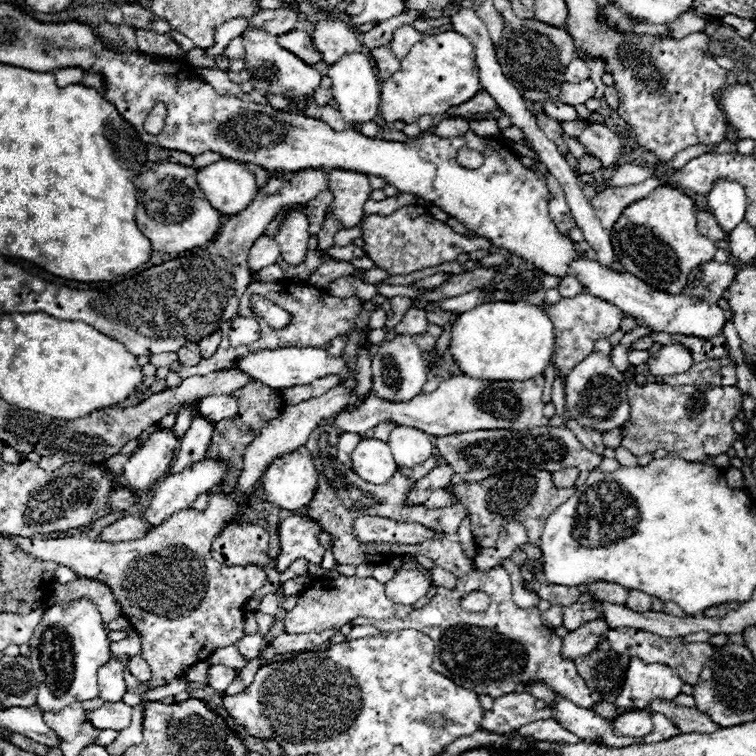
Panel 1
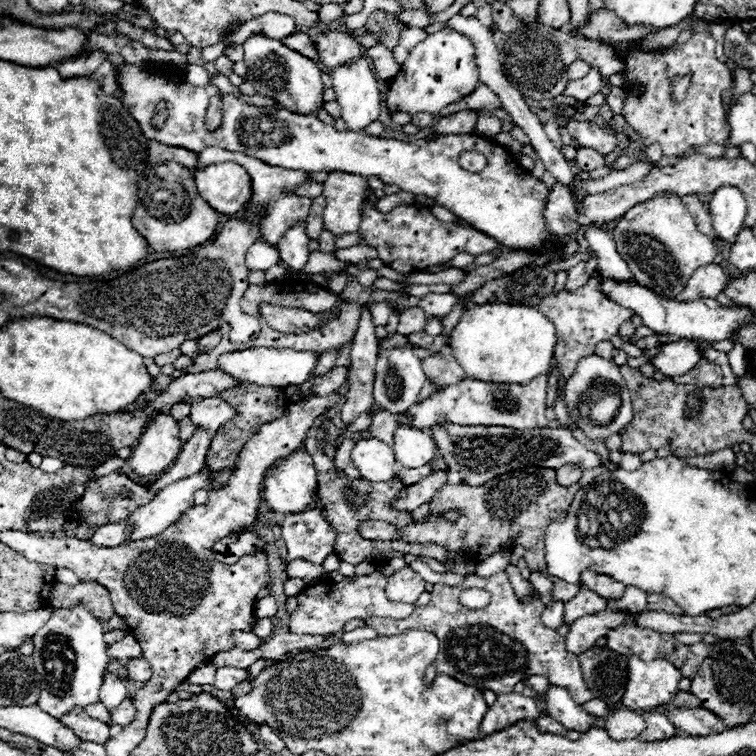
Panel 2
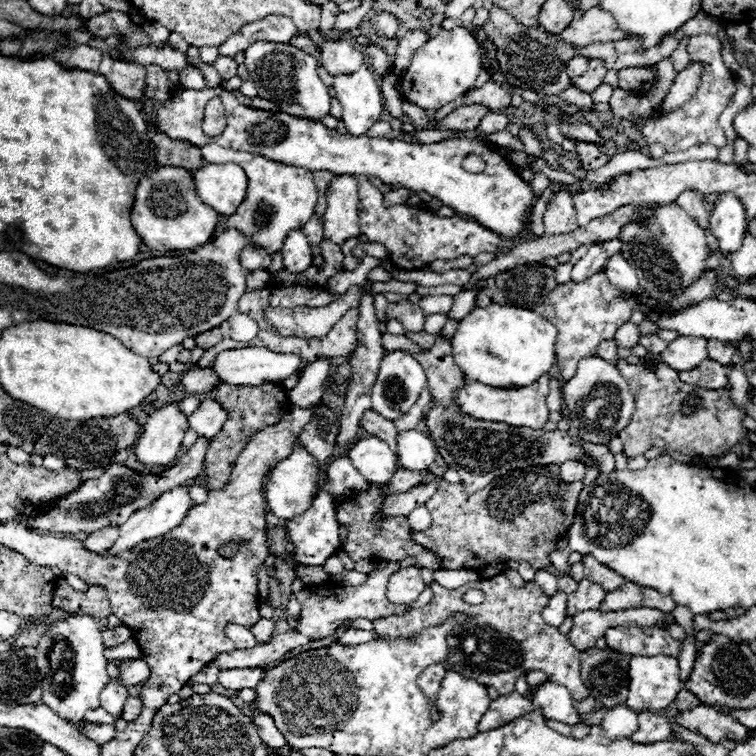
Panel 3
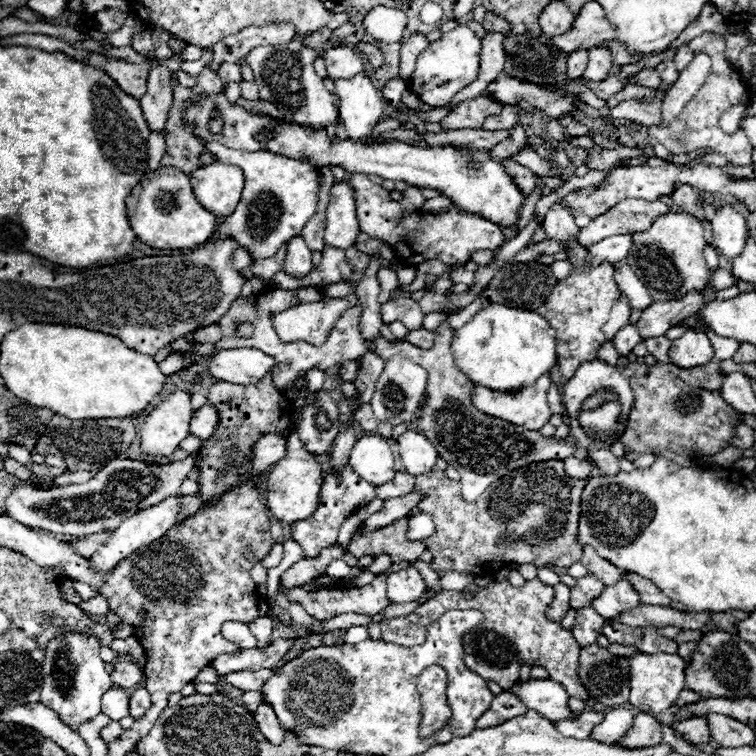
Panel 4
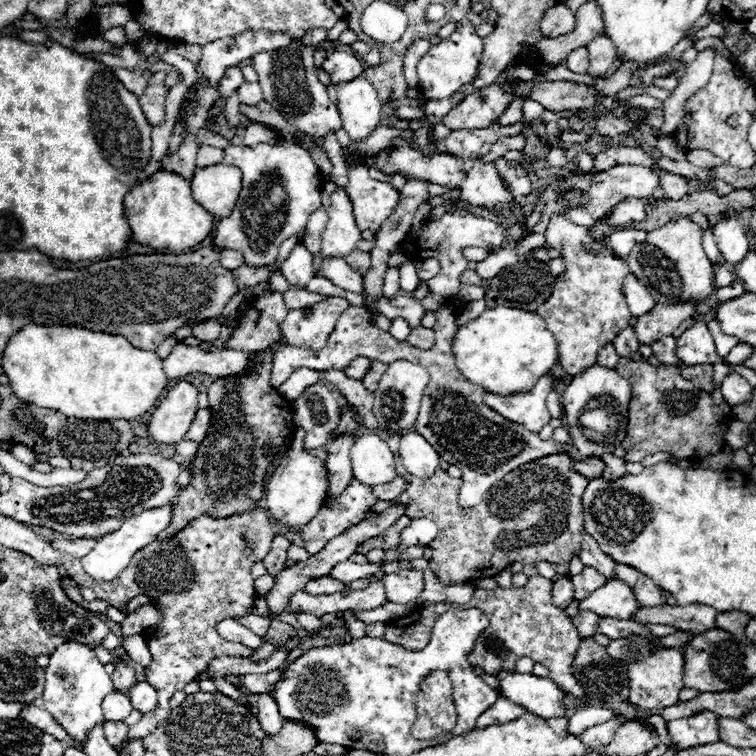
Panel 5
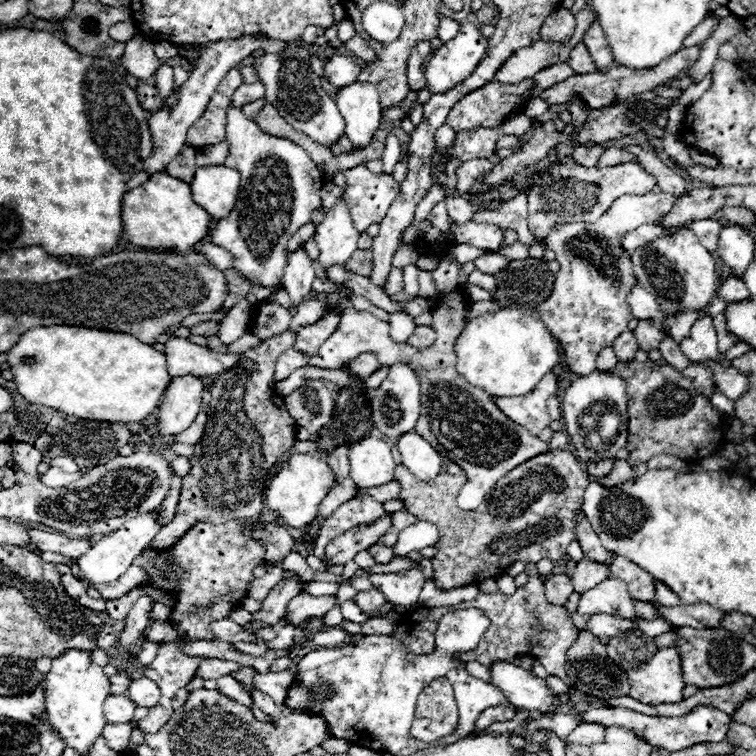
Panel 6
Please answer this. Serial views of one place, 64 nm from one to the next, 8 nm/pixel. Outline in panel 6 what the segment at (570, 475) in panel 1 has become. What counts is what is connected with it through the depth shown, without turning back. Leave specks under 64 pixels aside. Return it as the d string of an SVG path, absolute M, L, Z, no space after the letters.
M608 458L608 460L602 460L602 462L588 462L586 464L586 472L592 476L592 478L602 478L606 474L612 472L614 468L614 458Z

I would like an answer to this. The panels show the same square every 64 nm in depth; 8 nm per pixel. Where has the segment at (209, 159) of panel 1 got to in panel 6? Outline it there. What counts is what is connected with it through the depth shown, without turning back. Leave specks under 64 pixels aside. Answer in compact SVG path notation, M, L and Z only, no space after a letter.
M228 108L228 124L226 124L226 138L230 142L230 150L226 156L224 166L236 168L240 172L240 190L236 204L230 212L230 216L222 220L212 220L208 240L224 250L228 250L234 256L234 270L244 274L252 284L266 286L274 290L280 286L286 262L288 262L288 252L286 244L292 238L292 234L298 232L300 226L310 222L310 214L320 208L320 186L322 186L322 172L318 166L310 160L310 156L292 140L288 138L278 138L272 134L266 134L256 122L248 120L240 108Z

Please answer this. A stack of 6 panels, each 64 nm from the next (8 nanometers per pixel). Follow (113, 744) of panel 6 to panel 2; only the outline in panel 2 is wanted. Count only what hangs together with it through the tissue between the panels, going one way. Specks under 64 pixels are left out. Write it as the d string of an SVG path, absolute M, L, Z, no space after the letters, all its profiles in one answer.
M74 710L72 714L62 716L62 722L66 726L70 726L82 740L92 740L92 742L104 744L110 738L110 732L108 732L110 726L90 718L84 710Z

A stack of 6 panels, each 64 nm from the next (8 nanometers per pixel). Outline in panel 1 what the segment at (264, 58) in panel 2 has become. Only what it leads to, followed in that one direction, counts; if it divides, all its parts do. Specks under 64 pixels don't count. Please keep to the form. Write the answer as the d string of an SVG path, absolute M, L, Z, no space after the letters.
M246 30L242 34L244 40L244 48L246 48L246 68L252 74L250 82L252 86L260 92L260 94L280 94L280 96L290 96L294 100L306 98L312 100L314 98L314 90L320 86L320 72L314 66L308 66L304 60L300 60L298 56L294 56L292 52L288 52L286 48L282 48L274 36L262 32L262 30Z

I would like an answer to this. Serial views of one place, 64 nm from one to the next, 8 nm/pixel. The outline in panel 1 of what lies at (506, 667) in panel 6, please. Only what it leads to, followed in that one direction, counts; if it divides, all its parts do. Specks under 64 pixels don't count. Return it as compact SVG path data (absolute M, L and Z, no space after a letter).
M556 694L556 700L554 700L554 706L552 706L552 712L554 712L554 718L570 732L574 732L578 738L586 738L586 740L592 740L592 738L602 738L608 746L628 746L632 742L640 742L638 738L618 738L610 726L612 722L606 720L606 718L600 718L598 714L594 714L592 710L586 710L586 708L580 708L576 704L572 704L568 698Z

